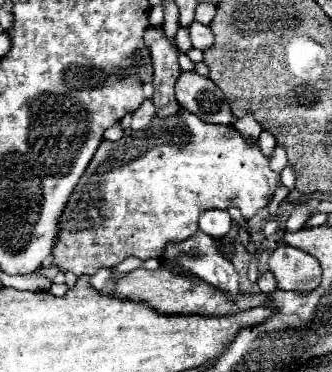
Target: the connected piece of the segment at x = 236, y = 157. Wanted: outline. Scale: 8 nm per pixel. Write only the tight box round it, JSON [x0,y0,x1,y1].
[53,28,281,276]

